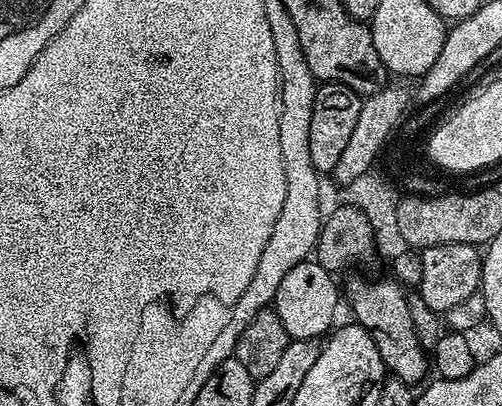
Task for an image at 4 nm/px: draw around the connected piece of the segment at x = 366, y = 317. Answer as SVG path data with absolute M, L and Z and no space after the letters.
M393 278L354 280L350 284L353 319L370 335L372 342L376 342L376 350L380 350L382 365L386 367L387 373L399 376L405 384L418 386L427 379L428 352L422 349L422 340L418 337L418 328L414 325L414 316L410 313L410 304L405 295L407 293L402 285Z

